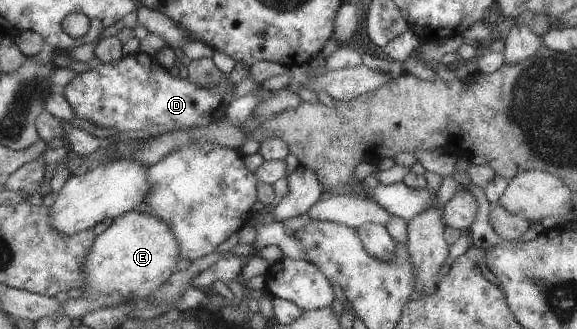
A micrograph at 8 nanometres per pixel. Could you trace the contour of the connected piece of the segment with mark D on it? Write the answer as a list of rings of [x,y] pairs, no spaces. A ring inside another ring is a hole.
[[[148,54],[123,55],[116,61],[101,61],[94,70],[86,70],[76,74],[71,82],[63,89],[61,94],[71,107],[76,117],[90,122],[95,128],[112,128],[119,132],[138,132],[155,126],[167,126],[169,130],[184,129],[197,125],[206,125],[213,121],[224,119],[226,110],[234,101],[235,86],[230,84],[229,74],[217,73],[219,80],[214,85],[197,85],[188,79],[172,76],[168,69],[162,67],[154,58]]]

